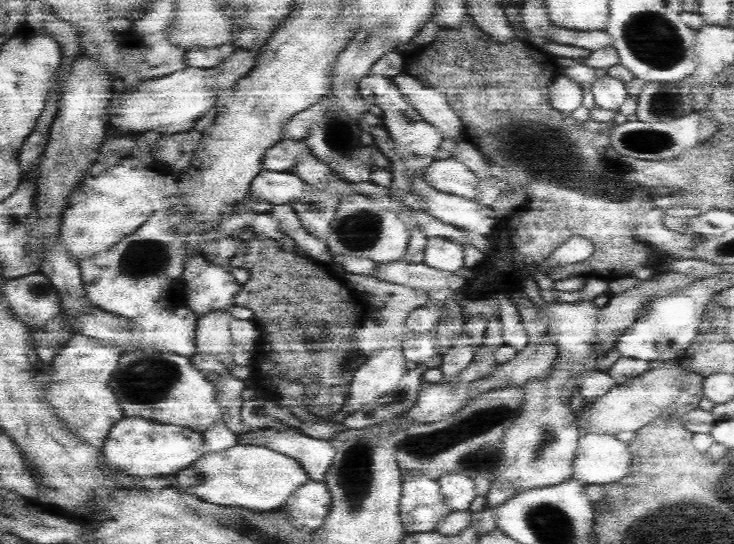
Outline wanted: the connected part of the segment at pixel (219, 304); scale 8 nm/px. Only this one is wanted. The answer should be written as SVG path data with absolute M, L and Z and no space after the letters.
M194 248L188 250L184 282L188 304L194 304L192 310L198 317L217 310L230 310L241 284L234 279L227 266L212 266L202 256L198 256Z

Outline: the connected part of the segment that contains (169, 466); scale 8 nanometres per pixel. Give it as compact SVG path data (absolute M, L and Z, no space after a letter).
M120 420L109 431L108 440L101 446L104 460L122 472L134 476L160 476L178 472L194 463L207 452L203 433L185 426L168 426L156 424L150 420Z

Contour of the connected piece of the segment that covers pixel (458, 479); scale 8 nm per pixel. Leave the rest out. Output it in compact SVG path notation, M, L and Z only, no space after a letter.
M448 473L437 479L446 506L451 511L468 511L476 498L474 481L458 473Z

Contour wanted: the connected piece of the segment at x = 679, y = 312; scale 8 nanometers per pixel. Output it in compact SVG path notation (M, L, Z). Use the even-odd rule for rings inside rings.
M680 292L680 296L667 296L654 300L648 306L648 314L640 314L638 320L618 338L618 352L622 357L640 360L671 360L684 356L688 344L692 345L702 329L700 316L704 316L704 304L708 304L712 292Z

